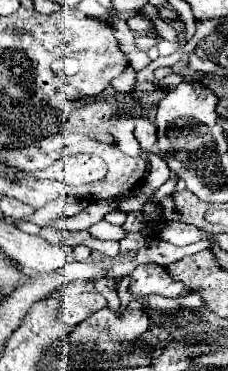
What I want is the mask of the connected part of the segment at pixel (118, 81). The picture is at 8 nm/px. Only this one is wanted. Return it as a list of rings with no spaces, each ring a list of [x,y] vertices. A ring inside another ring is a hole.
[[[123,72],[122,75],[114,78],[111,85],[116,91],[132,91],[136,82],[136,73]]]

